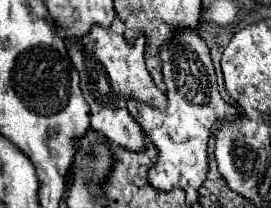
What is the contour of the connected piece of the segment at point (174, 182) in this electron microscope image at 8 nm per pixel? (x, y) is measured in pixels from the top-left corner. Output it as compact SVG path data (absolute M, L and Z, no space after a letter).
M176 29L176 33L172 33L172 37L162 43L160 59L164 65L162 73L168 97L166 107L152 107L144 101L128 99L130 115L158 149L158 163L154 163L148 171L148 179L150 185L160 191L170 191L174 187L200 189L208 173L206 151L210 129L218 119L232 117L236 107L222 99L216 85L210 49L194 29Z

